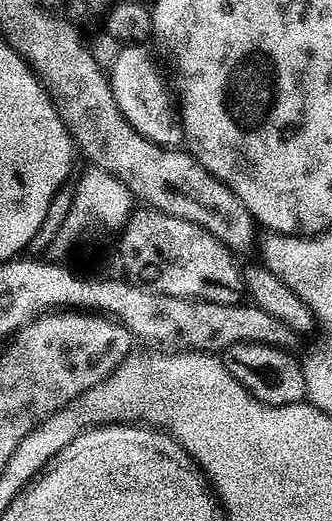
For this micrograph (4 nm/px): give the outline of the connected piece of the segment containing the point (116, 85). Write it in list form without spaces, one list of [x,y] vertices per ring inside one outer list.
[[[133,43],[122,49],[125,50],[114,59],[113,71],[111,70],[111,82],[118,107],[129,121],[130,127],[139,135],[157,145],[180,146],[183,141],[183,126],[179,120],[178,110],[175,108],[175,97],[170,86],[167,81],[165,86],[156,63],[149,58],[145,47]]]

